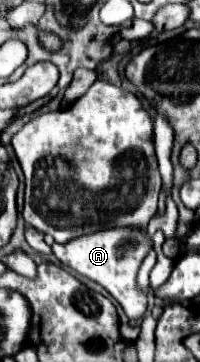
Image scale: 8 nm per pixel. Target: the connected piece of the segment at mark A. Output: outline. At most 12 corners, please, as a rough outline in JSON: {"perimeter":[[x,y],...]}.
{"perimeter":[[106,228],[54,244],[64,266],[104,286],[130,320],[148,300],[136,274],[146,228]]}

